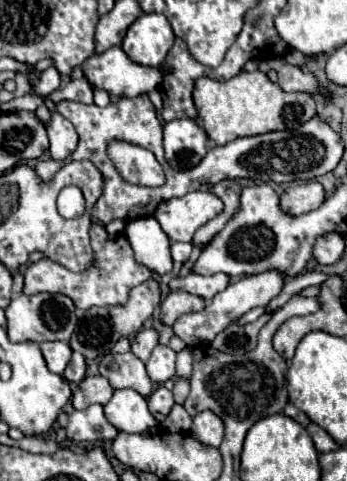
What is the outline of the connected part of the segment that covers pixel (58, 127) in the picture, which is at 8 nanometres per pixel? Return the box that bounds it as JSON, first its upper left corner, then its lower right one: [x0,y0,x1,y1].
[47,101,77,161]

